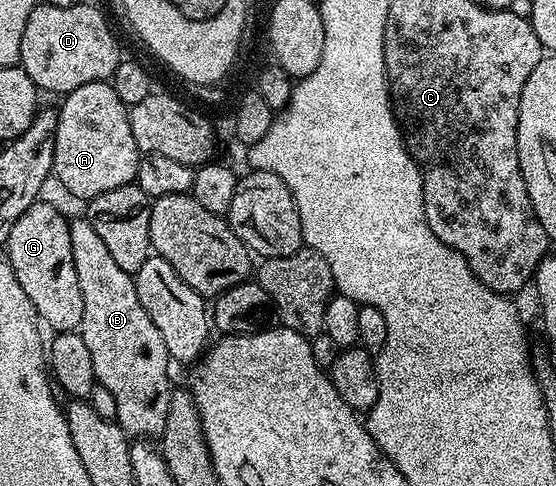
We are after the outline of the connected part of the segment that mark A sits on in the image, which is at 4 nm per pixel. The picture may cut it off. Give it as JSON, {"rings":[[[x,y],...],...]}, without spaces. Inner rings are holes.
{"rings":[[[98,80],[85,86],[77,86],[77,90],[66,93],[62,97],[63,105],[58,105],[59,121],[55,135],[55,167],[54,179],[63,183],[63,188],[71,196],[82,202],[90,202],[95,197],[109,190],[117,190],[117,186],[125,186],[135,179],[135,171],[141,155],[137,142],[133,142],[133,134],[129,126],[129,108],[117,98],[110,82]]]}

